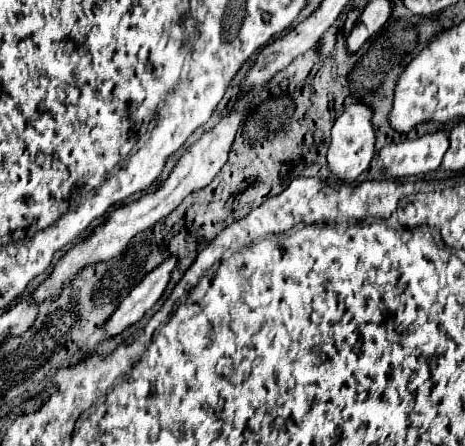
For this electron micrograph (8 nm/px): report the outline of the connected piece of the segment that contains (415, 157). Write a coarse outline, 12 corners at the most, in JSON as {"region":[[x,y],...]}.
{"region":[[448,134],[384,146],[388,174],[404,178],[438,170]]}

